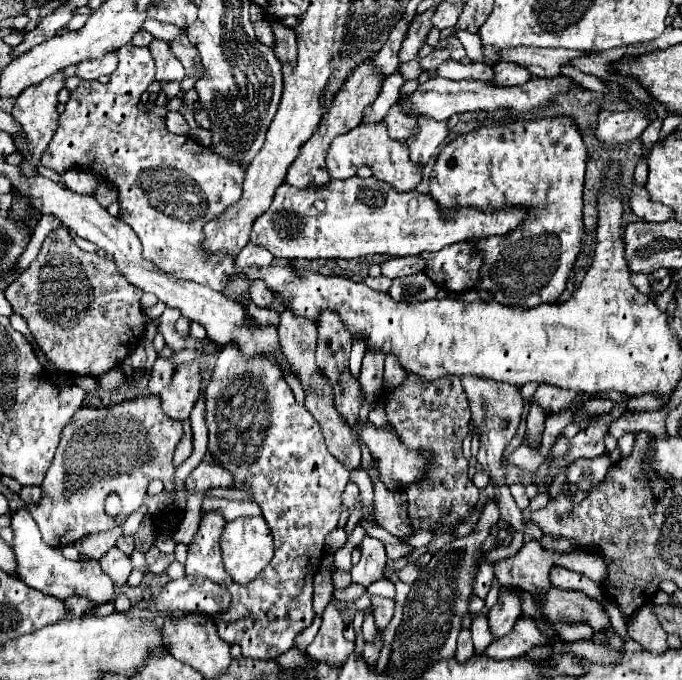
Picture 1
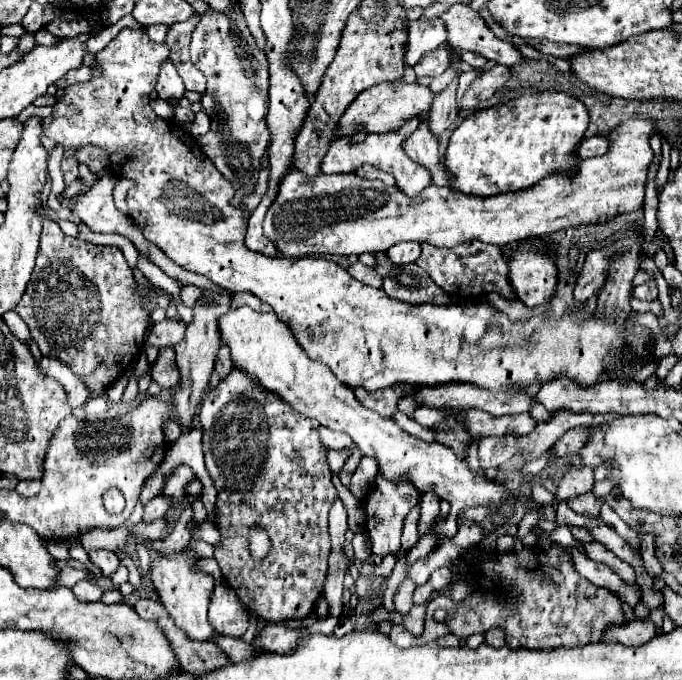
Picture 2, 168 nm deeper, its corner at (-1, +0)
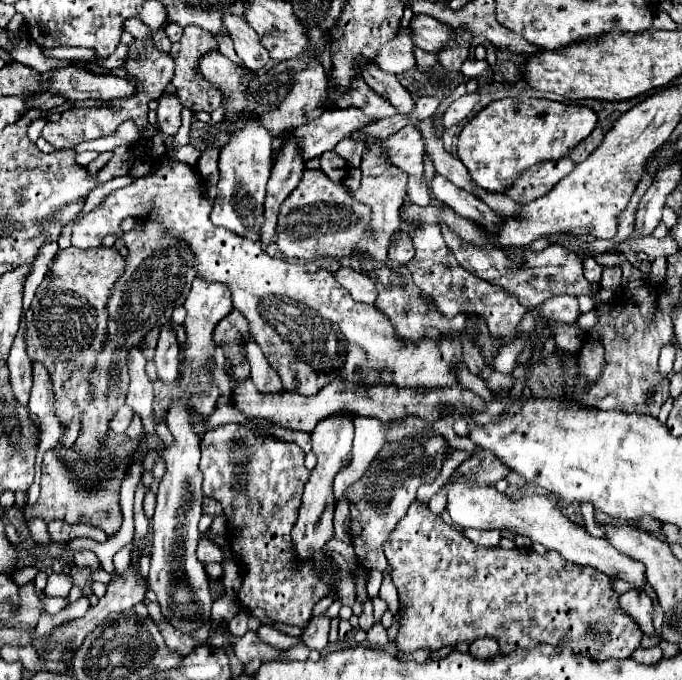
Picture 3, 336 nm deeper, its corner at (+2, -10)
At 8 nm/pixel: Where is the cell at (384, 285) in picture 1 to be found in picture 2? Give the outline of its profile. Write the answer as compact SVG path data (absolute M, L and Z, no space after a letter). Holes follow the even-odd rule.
M356 261L354 265L350 265L350 267L348 267L348 273L350 273L354 279L358 279L360 283L364 283L364 285L370 285L370 287L380 287L380 285L382 285L382 277L380 277L372 267L362 265L360 261Z

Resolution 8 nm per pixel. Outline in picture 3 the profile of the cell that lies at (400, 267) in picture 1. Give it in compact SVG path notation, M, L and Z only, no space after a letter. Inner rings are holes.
M407 237L399 239L397 243L393 243L393 245L389 247L389 259L395 261L395 263L401 263L401 265L407 265L407 263L413 259L413 255L415 255L413 243L411 243Z

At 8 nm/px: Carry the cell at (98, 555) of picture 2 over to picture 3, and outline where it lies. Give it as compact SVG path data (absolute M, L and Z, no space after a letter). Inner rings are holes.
M77 551L73 555L73 559L75 559L77 567L89 567L93 571L101 569L101 563L99 563L99 559L97 559L97 555L93 551Z

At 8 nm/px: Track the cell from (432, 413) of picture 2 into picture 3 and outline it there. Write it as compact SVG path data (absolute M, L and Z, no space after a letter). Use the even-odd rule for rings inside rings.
M357 417L357 419L353 419L353 423L355 423L353 461L351 461L349 467L339 471L333 479L335 503L341 501L341 497L347 493L349 485L357 483L361 479L361 475L365 475L365 471L369 469L373 457L377 455L377 451L387 441L387 433L389 433L387 429L383 429L385 423L381 423L381 419Z

